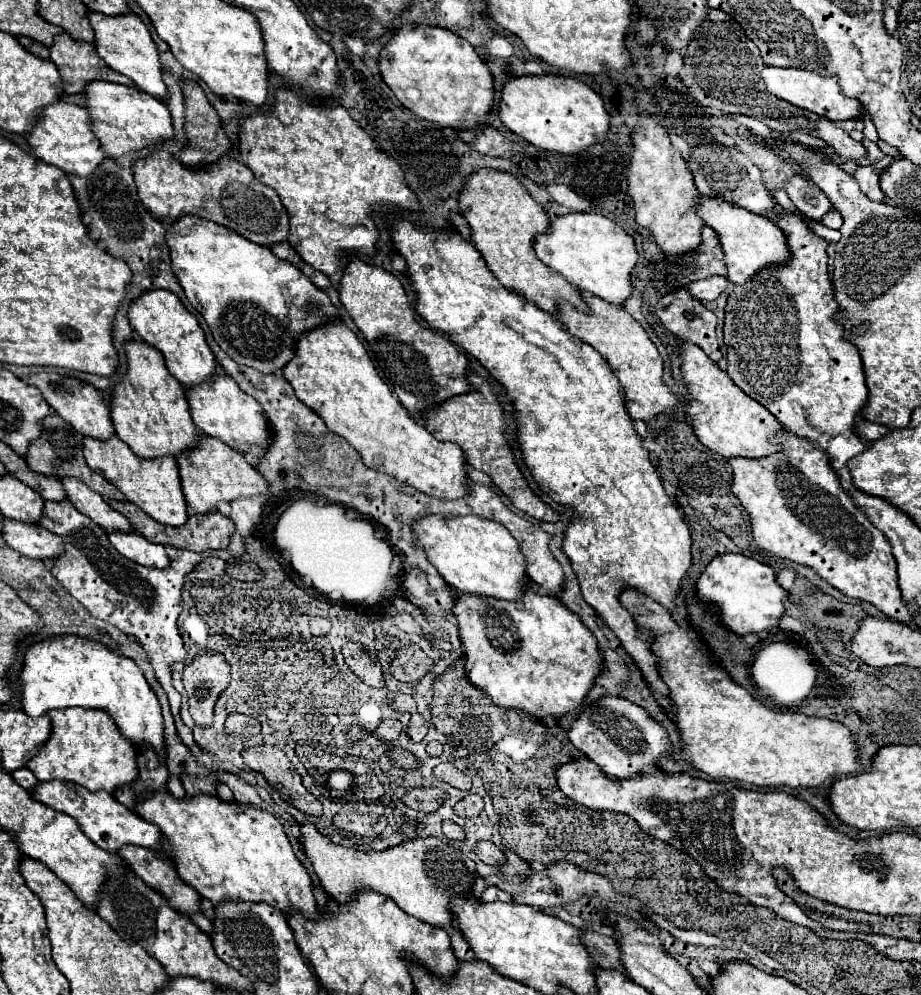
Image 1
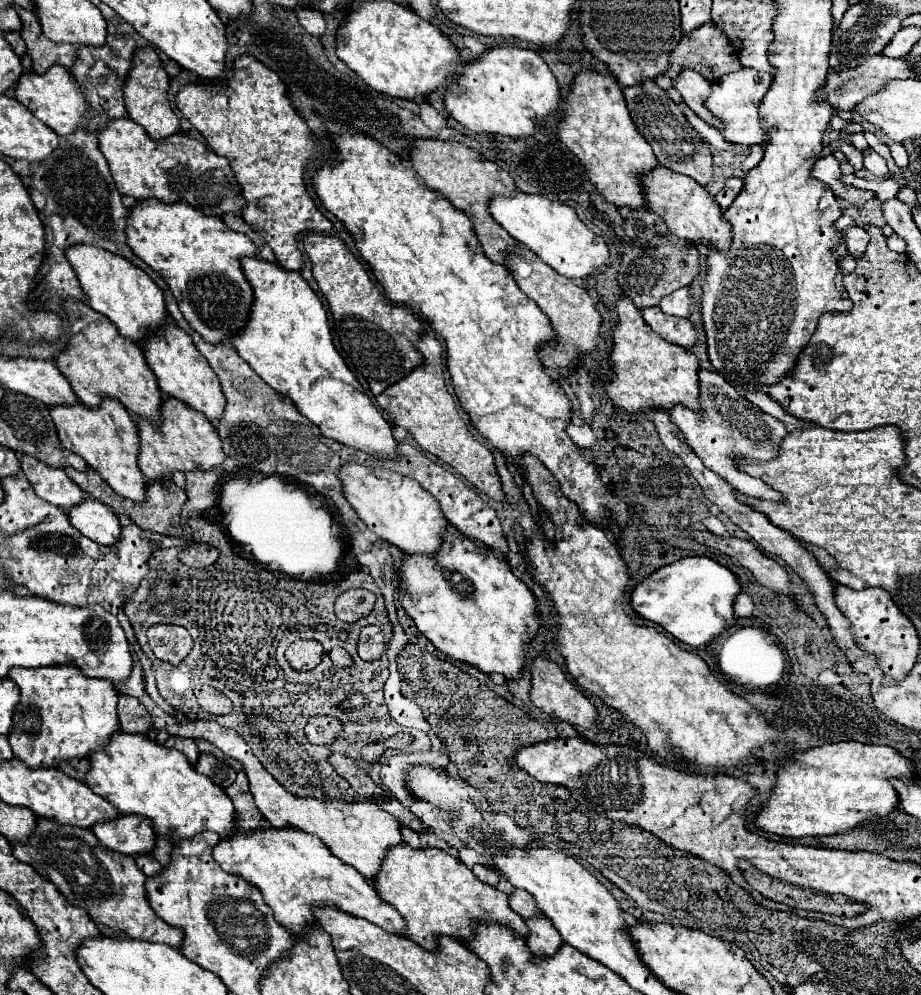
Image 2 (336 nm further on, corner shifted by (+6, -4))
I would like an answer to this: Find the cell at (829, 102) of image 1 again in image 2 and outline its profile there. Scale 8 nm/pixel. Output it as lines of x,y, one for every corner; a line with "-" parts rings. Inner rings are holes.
742,68
740,72
726,74
724,78
712,84
712,94
706,100
706,106
714,116
724,120
726,130
722,136
726,140
746,144
746,146
766,142
768,132
762,128
762,120
758,116
758,104
762,102
762,96
766,96
766,88
770,88
770,80
772,80
772,74

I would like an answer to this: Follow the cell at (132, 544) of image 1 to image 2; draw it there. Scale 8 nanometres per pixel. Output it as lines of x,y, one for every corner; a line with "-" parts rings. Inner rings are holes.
86,498
82,504
74,506
70,512
70,524
78,528
86,538
102,544
102,546
114,546
120,540
120,520
118,516
106,508
106,504

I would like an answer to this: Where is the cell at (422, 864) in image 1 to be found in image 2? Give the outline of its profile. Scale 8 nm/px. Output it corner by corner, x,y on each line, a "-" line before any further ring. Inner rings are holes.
196,720
196,722
188,722
188,724
186,722
178,724
178,726
174,726
174,734
182,736
182,738
192,738
192,740
198,740
198,738
208,740
210,744
220,748
226,756
232,756
238,762
242,762
244,772
248,774
248,780
250,780
250,792
256,800
256,806
262,812
262,816
270,822
272,828
298,828
298,830
318,836
324,844
328,844
328,848
334,856
338,856
342,862
354,866
366,880
378,878
378,872
382,870
382,860
386,858
386,852
390,850
390,846
398,846
404,842
402,832
400,832
402,824
374,802
340,804
340,802
318,802
314,798
308,798
308,800
294,798
260,764
260,760
252,754
250,746
244,742
244,738
240,734
218,726
214,720
208,720
208,722

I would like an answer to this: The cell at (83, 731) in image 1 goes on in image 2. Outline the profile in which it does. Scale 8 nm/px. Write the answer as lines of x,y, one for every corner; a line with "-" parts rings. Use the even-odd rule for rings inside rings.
52,666
52,668
12,668
10,678
20,688
20,702
14,710
12,730
8,734
10,748
18,760
22,760
28,768
56,768
64,760
72,758
88,758
92,752
102,750
114,732
118,732
118,696
120,692
108,682
98,678
84,676
74,666

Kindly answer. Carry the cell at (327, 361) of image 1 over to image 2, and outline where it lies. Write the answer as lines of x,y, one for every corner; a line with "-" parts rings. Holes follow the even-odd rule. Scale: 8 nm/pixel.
240,258
240,264
244,276
252,284
254,304
246,328
242,330
242,334
232,338
236,352
266,384
290,398
302,416
306,416
316,426
320,424
320,430
326,438
362,450
378,460
398,460
398,440
392,434
392,424
382,418
380,410
372,404
362,384
356,380
356,376
350,372
350,368
334,348
326,310
314,290
306,284
306,280
298,272
288,272
278,264
270,264
260,258

